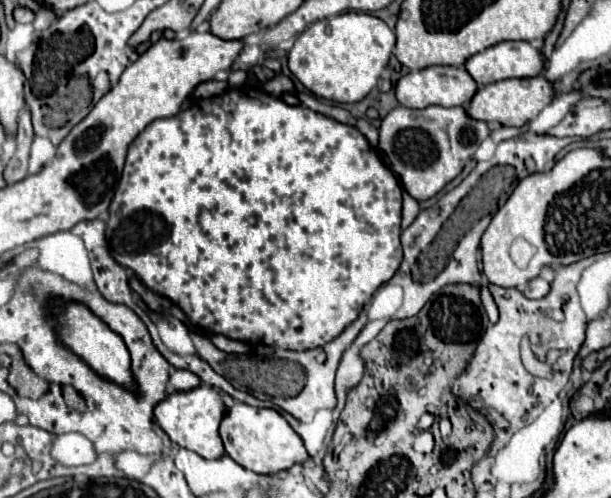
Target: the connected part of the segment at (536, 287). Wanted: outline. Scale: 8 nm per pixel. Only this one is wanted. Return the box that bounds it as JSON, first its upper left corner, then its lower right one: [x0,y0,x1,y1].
[522,278,550,298]

